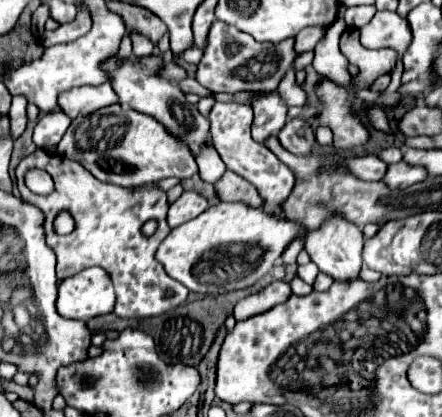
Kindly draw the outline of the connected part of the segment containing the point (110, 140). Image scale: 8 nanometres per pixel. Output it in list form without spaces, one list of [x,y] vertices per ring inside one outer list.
[[[111,104],[89,116],[75,118],[59,142],[57,152],[83,164],[97,180],[125,188],[159,182],[169,176],[191,178],[197,174],[195,158],[185,142],[169,134],[155,118],[121,104]]]

